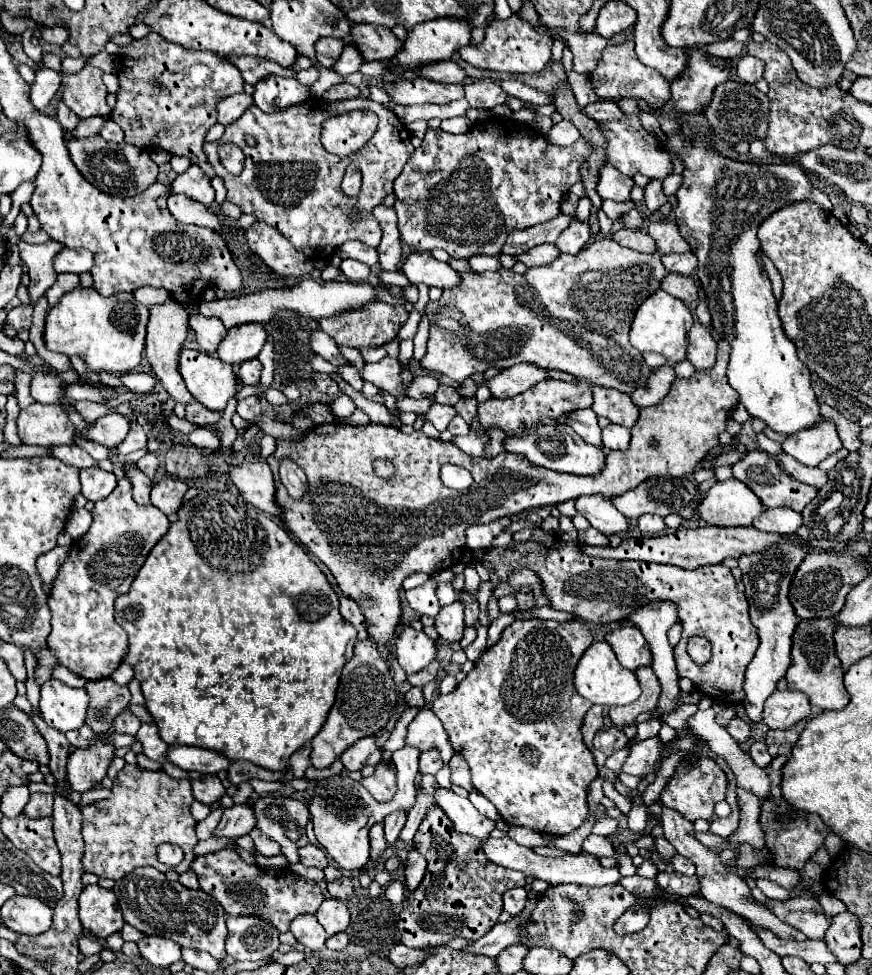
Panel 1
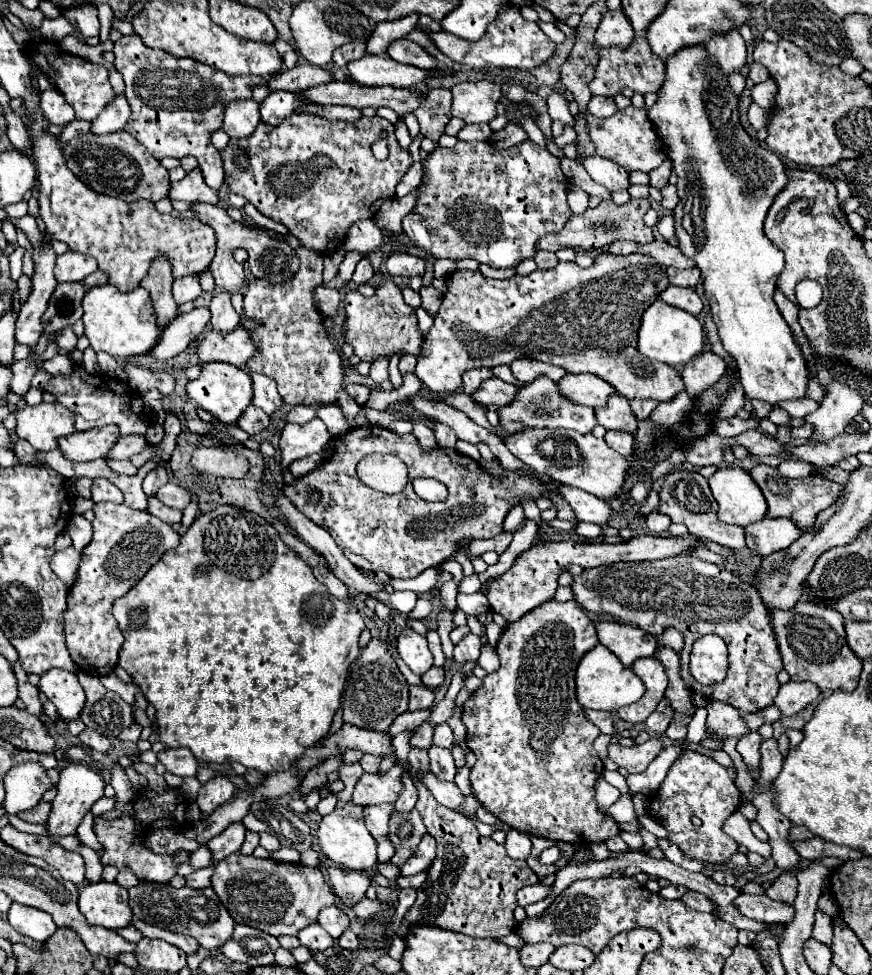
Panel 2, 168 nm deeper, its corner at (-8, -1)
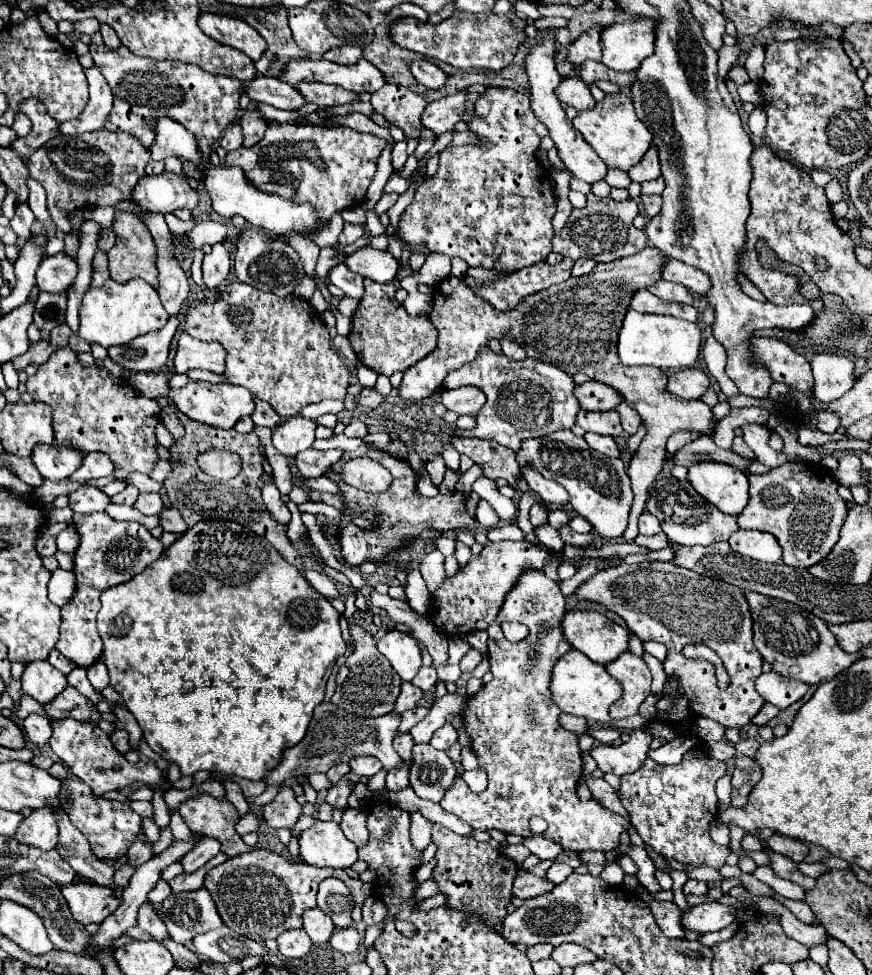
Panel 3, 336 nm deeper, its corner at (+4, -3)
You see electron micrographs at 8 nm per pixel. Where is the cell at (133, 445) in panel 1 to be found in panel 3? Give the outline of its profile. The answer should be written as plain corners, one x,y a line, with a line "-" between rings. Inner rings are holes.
92,452
92,454
84,456
82,466
70,478
76,480
76,482
88,482
92,478
110,476
112,470
114,470
114,464
112,464
112,460
108,456
104,456
100,452

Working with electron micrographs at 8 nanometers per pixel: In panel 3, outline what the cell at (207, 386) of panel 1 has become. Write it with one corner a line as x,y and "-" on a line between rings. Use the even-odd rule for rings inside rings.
188,382
184,388
172,388
168,398
176,404
176,408
186,414
192,420
204,422
208,426
214,428
222,428
222,430
230,430
234,428
234,424
244,418
250,416
254,410
254,398
252,392
244,386
236,386
236,384
210,384
210,382

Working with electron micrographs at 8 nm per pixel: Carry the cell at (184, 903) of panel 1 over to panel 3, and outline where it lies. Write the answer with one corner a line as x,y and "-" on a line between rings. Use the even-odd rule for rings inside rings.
206,888
170,894
156,910
156,916
166,924
170,936
178,944
188,944
194,940
194,936
222,926

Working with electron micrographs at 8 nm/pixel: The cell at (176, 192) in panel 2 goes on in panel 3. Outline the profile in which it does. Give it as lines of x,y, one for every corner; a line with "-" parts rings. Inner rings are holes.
162,172
160,176
144,176
138,182
132,200
138,202
142,210
174,212
178,208
196,208
200,196
194,188
190,188
184,174

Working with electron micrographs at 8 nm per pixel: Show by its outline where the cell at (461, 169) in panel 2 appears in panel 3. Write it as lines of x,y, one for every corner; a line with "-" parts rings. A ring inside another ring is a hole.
488,88
486,96
476,102
476,116
468,122
470,130
478,132
482,146
448,146
440,152
440,168
434,178
426,178
418,186
412,204
400,216
400,236
408,244
426,246
430,252
462,258
472,268
490,268
498,272
516,272
532,266
552,252
552,218
556,200
550,178
542,176
542,166
536,160
536,150
548,130
534,118
526,94
512,88

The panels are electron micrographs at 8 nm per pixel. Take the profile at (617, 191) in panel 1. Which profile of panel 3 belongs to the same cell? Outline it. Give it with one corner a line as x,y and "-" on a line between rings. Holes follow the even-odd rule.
542,34
542,36
544,36
544,40
538,46
534,46
530,50
530,54
526,56
526,72
528,72
528,78
530,78
530,104
532,104
532,112
548,128
550,138
554,140
554,144
558,148
558,154
562,158
564,166
572,172
572,176
576,176
576,178
580,178
580,180
584,180
588,184
600,182
600,180
604,180
608,168
598,158
598,154
584,142
584,138
580,138
580,132
576,132
572,122
566,118
564,108
560,106
560,100
556,96
556,86
560,84
562,78
560,78
560,74
556,72
556,66
554,66
554,58
556,58
554,40
548,34

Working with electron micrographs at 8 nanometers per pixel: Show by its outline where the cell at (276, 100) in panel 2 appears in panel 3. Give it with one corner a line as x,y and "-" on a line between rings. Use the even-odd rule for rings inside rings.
250,108
242,114
240,126
242,126
242,132
244,132
244,146
254,146
264,136
264,132
268,128
268,122
260,114
260,110

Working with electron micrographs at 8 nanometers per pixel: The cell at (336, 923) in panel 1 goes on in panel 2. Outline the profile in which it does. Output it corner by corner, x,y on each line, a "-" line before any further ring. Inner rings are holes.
328,906
328,908
320,910
320,914
318,914
318,924
320,924
334,940
338,940
340,934
342,934
344,930
348,930
350,920
348,920
348,916
346,916
338,906

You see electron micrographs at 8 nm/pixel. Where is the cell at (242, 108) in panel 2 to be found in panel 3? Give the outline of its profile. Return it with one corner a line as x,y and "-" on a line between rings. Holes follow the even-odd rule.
234,122
234,124
230,124
228,126
228,130
224,130
224,134
222,134
222,138
220,138
220,146
224,148
224,150
238,150
240,146
242,146
242,142
244,142
244,134
242,134
242,128
240,128
240,124
238,122

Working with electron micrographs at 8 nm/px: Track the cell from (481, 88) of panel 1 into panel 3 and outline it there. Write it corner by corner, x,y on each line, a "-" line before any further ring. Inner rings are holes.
458,90
452,96
430,102
422,114
424,128
432,130
434,134
452,130
456,122
462,120
462,114
466,110
466,92
468,90

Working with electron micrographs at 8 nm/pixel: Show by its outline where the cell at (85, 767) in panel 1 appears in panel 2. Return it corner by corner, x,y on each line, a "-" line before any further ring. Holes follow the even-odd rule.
70,764
60,772
60,780
56,786
56,798
52,802
52,810
48,816
48,834
50,836
72,836
76,834
78,824
86,816
86,812
92,808
92,804
102,798
104,780
94,772
92,768
84,764

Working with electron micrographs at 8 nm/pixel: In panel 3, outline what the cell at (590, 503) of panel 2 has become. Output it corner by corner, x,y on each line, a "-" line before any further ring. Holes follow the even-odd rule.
524,468
522,470
524,478
528,478
528,486
544,500
544,502
550,502
550,504
562,504
564,508
568,506
568,492
554,480
546,480
542,478
542,474
536,474
536,470
528,470

